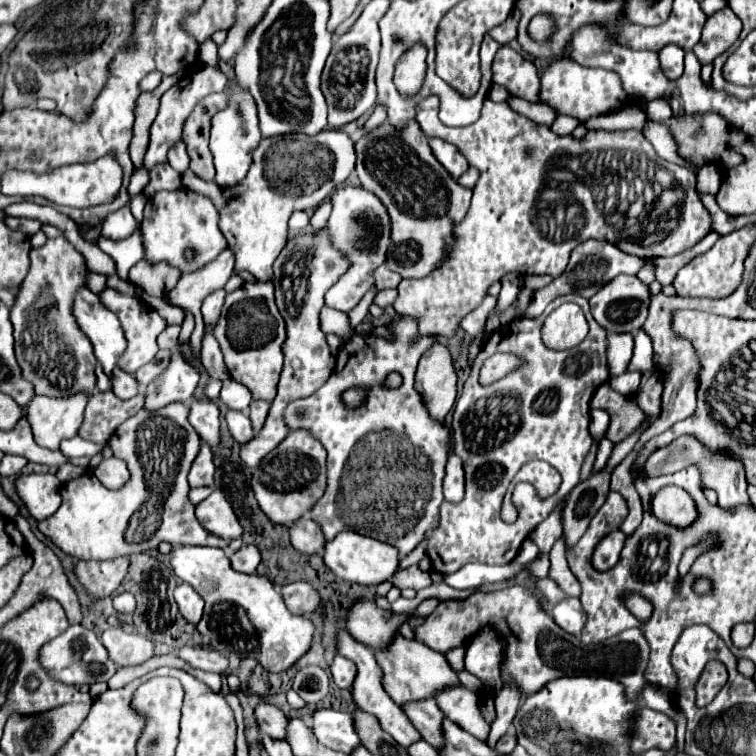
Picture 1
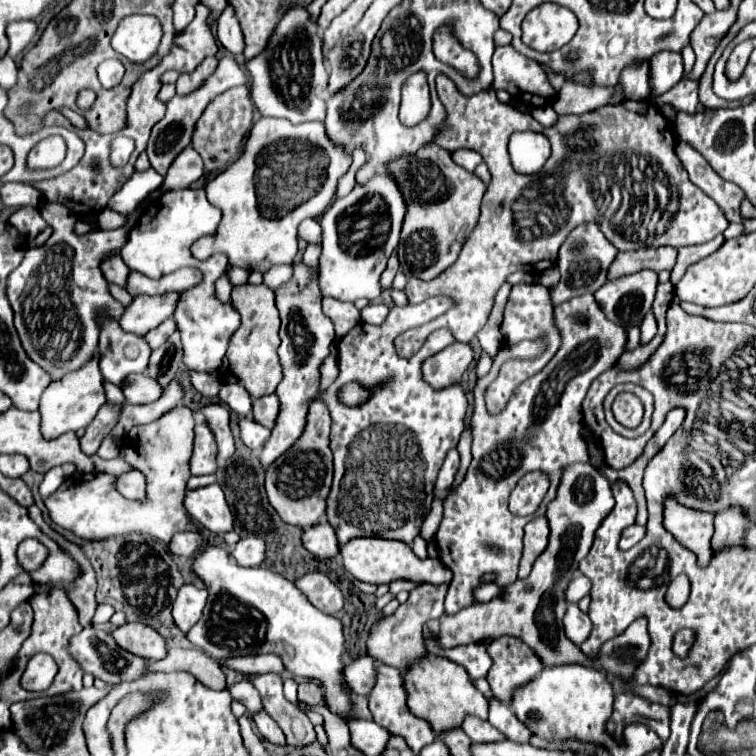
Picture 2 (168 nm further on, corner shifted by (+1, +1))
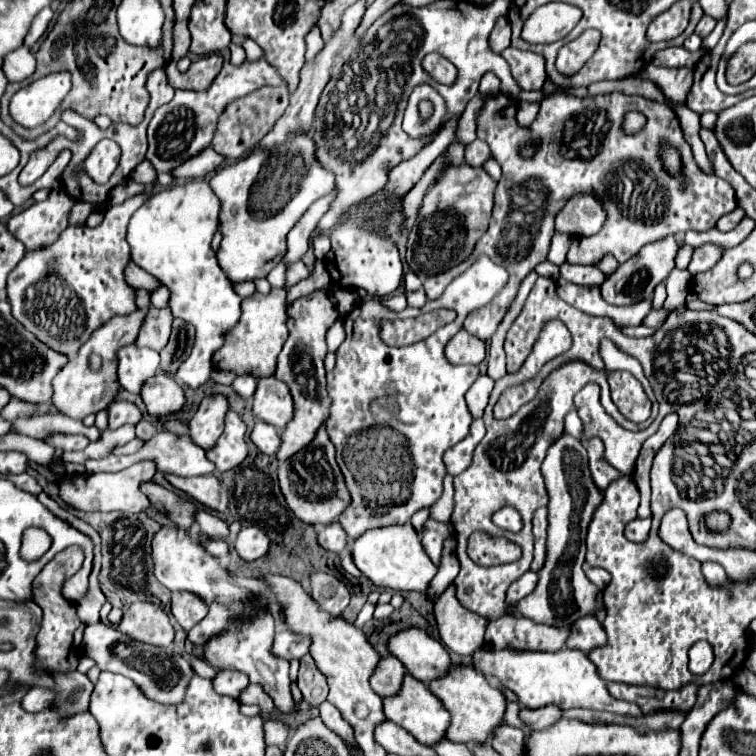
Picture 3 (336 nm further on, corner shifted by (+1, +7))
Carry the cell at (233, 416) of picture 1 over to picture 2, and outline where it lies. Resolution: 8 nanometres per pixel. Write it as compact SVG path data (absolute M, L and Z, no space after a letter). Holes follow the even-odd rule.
M241 418L239 426L241 426L241 440L251 450L261 450L263 444L267 442L267 438L271 436L269 428L265 428L265 426L257 424L255 420L249 420L249 418Z

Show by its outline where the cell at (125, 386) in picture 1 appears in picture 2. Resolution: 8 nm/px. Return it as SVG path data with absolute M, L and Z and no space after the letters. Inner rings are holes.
M147 374L131 376L127 384L123 384L123 394L129 404L151 404L161 398L163 388L157 380L149 378Z

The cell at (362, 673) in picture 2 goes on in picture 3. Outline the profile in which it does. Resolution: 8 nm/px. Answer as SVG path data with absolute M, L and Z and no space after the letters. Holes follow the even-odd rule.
M383 656L375 666L375 674L371 674L371 688L379 696L391 696L401 688L405 672L405 666L395 656Z

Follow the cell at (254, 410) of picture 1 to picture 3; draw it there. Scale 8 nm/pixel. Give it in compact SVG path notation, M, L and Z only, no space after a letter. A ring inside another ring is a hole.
M275 376L259 380L257 392L253 396L253 414L259 420L283 430L293 418L293 400L287 384Z

